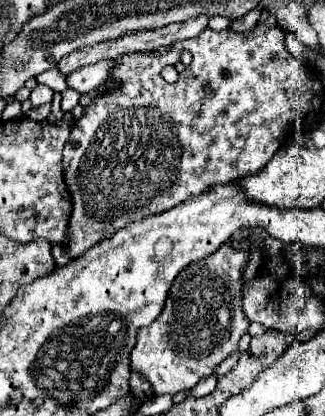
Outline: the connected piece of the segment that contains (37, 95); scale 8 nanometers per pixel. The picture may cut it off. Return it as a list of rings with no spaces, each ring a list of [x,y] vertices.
[[[37,85],[33,91],[31,91],[31,103],[33,105],[41,105],[41,103],[51,103],[51,99],[53,99],[53,91],[49,89],[49,87],[45,87],[45,85]]]

